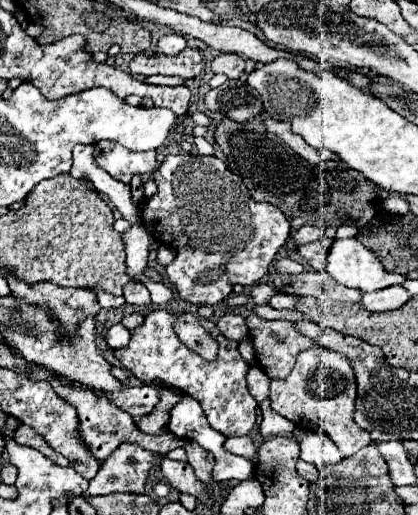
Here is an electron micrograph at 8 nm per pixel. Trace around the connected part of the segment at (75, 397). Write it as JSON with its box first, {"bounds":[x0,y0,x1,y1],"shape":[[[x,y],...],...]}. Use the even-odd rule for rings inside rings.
{"bounds":[50,379,186,461],"shape":[[[52,379],[50,381],[54,391],[66,399],[70,405],[74,405],[74,409],[78,411],[78,417],[80,417],[80,433],[82,433],[82,439],[86,441],[86,445],[90,447],[90,451],[94,453],[94,457],[98,457],[100,461],[108,459],[112,455],[112,451],[120,445],[120,443],[136,443],[136,445],[142,445],[146,447],[146,451],[154,451],[158,455],[166,455],[168,451],[176,449],[176,447],[184,447],[186,441],[184,439],[178,439],[174,433],[164,433],[164,435],[156,435],[156,437],[150,437],[142,431],[138,431],[136,423],[132,421],[132,417],[124,411],[120,411],[118,407],[110,405],[110,401],[106,397],[98,397],[92,393],[92,389],[84,387],[84,385],[76,385],[76,387],[70,387],[70,385],[64,385],[62,381],[56,381]]]}

